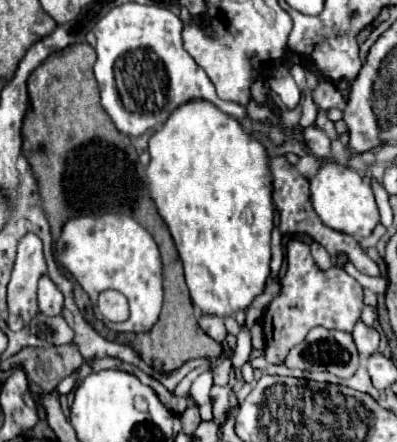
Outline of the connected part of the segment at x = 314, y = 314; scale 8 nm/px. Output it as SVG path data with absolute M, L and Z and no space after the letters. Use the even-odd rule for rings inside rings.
M298 238L286 240L286 260L288 270L280 278L280 296L276 296L264 314L264 340L266 340L266 360L272 364L282 364L288 350L300 344L314 326L324 326L330 330L352 332L356 320L360 318L362 286L348 276L342 268L328 268L328 272L316 268L310 256L310 246Z

